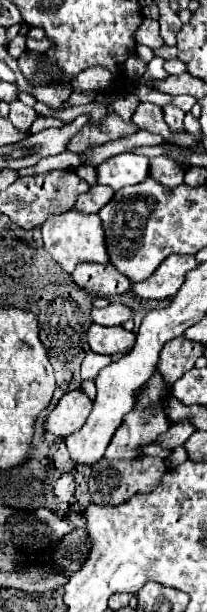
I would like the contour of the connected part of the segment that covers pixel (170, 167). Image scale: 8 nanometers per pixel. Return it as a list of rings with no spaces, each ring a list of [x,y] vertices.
[[[159,155],[151,159],[151,173],[149,177],[159,181],[161,185],[165,185],[167,189],[173,189],[177,185],[183,183],[183,169],[167,155]]]

